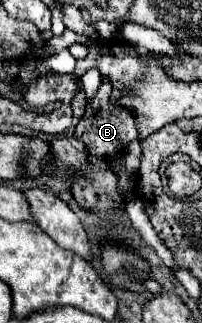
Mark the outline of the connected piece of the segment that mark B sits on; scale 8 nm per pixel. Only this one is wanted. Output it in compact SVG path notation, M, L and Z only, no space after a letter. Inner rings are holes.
M104 81L98 89L98 93L94 95L94 99L90 101L88 109L92 109L90 113L86 113L80 123L76 125L76 133L74 137L84 141L88 151L92 155L98 155L98 157L112 157L114 153L120 153L126 149L126 145L134 139L138 139L138 131L136 131L136 125L134 125L134 117L130 111L126 109L120 109L120 107L114 107L114 99L112 99L112 85L110 81Z

